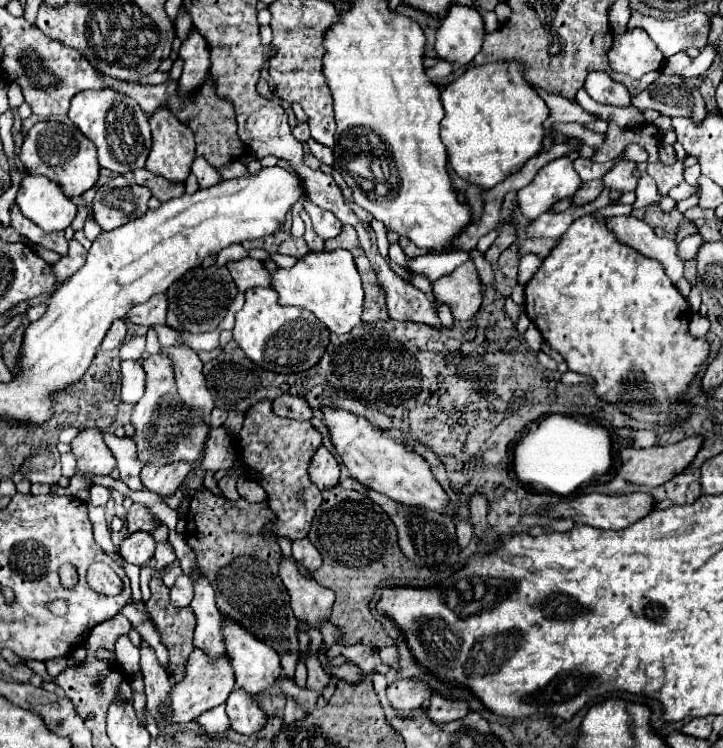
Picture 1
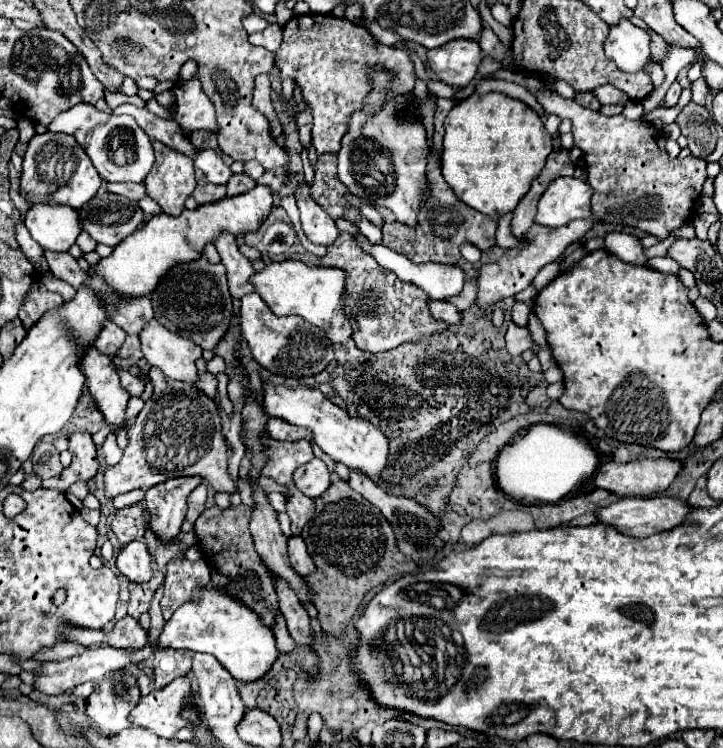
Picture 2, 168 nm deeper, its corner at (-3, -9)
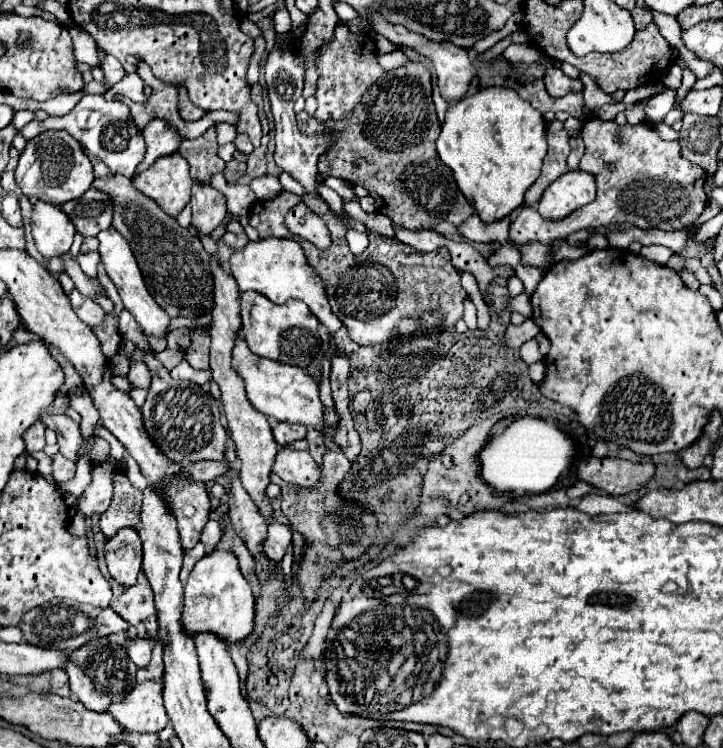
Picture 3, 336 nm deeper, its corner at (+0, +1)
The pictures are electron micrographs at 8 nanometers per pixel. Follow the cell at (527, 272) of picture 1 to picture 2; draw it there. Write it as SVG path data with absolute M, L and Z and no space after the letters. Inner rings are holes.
M516 302L514 306L512 306L512 322L516 324L516 326L526 326L526 322L528 322L528 312L530 312L530 308L526 306L526 304L522 304L522 302Z

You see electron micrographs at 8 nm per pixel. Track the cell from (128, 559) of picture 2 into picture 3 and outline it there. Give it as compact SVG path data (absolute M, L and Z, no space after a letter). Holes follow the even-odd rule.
M121 528L105 544L105 558L111 576L125 588L133 586L141 572L141 540L137 530Z

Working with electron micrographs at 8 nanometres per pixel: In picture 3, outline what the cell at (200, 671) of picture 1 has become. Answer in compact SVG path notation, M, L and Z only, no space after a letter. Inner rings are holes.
M161 680L137 684L125 700L109 706L109 714L129 732L161 732L169 724L161 702Z

